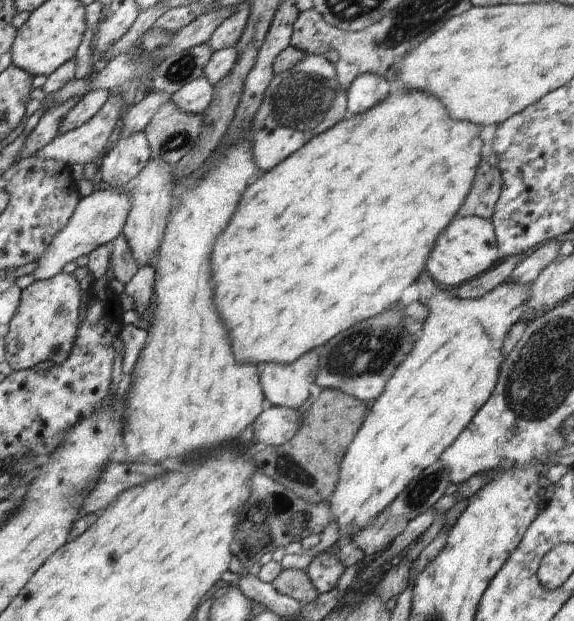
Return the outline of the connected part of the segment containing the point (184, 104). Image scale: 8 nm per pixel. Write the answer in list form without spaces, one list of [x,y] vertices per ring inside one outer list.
[[[201,76],[199,79],[190,81],[178,92],[175,92],[170,100],[181,111],[199,115],[203,114],[211,103],[215,84]]]

